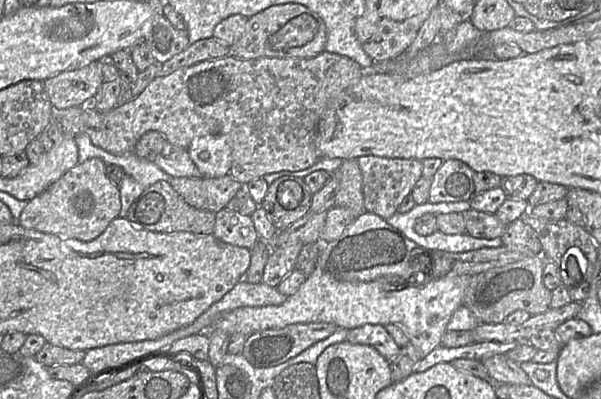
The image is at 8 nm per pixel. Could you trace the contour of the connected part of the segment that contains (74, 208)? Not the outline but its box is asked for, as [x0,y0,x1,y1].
[16,158,121,241]

